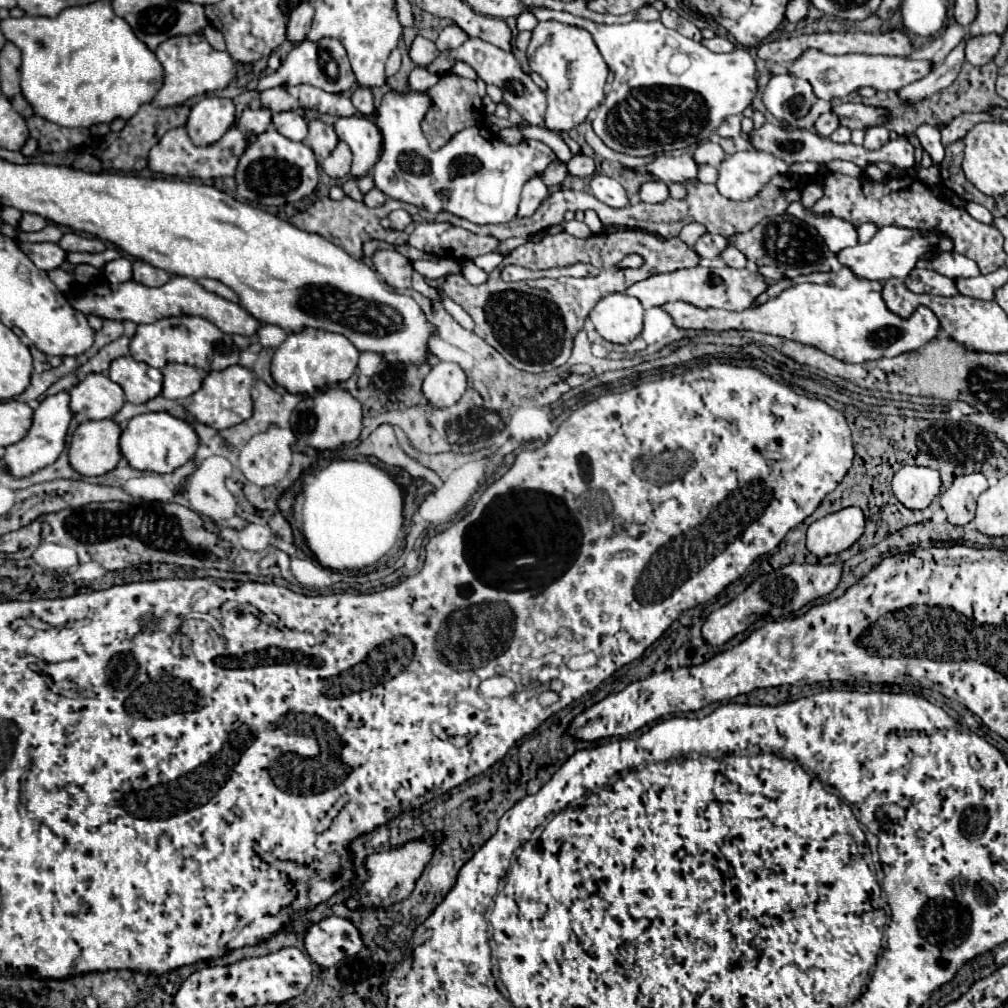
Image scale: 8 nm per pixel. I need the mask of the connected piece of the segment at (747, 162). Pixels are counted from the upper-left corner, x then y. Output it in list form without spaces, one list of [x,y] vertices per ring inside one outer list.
[[[759,150],[737,152],[721,162],[717,190],[729,200],[747,202],[755,198],[773,176],[785,174],[787,170],[789,164],[771,154]]]

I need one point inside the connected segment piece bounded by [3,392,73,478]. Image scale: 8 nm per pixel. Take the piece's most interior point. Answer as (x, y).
(46, 440)

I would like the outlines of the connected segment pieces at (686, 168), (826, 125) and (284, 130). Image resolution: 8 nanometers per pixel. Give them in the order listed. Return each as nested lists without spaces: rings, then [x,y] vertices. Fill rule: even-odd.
[[[689,154],[657,156],[653,162],[649,162],[645,166],[645,170],[665,184],[685,182],[685,180],[693,180],[697,176],[697,164],[693,162],[693,156],[689,156]]]
[[[833,112],[821,114],[819,120],[815,122],[815,130],[817,130],[817,134],[821,134],[821,136],[825,136],[825,138],[829,138],[837,128],[839,128],[839,120],[837,120],[837,116],[835,116]]]
[[[289,110],[289,112],[279,112],[273,116],[273,126],[283,134],[287,136],[289,140],[305,140],[307,136],[307,122],[301,114],[297,114],[295,110]]]

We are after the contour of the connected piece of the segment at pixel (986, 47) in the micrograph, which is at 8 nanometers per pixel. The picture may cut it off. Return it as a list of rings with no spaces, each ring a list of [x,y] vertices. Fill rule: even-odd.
[[[997,34],[971,38],[965,48],[967,62],[971,62],[973,66],[985,66],[995,58],[995,54],[999,52],[999,46],[1001,46],[1001,36]]]

